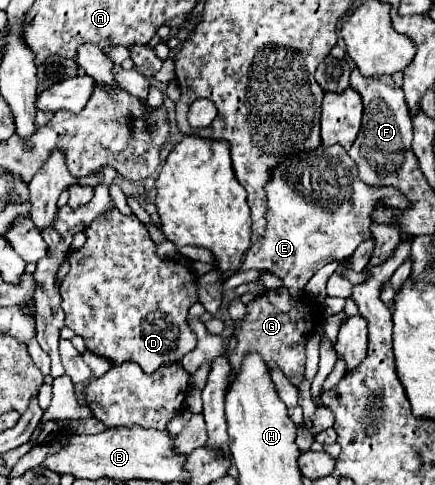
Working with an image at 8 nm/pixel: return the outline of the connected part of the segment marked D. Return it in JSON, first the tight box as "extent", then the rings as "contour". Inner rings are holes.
{"extent":[59,208,197,374],"contour":[[[117,208],[95,218],[85,232],[87,242],[69,258],[71,268],[59,282],[65,326],[85,340],[89,352],[113,364],[135,362],[145,374],[151,374],[161,366],[179,362],[197,344],[197,336],[187,324],[189,306],[197,302],[197,276],[179,262],[157,258],[147,228],[137,218],[121,214]]]}

